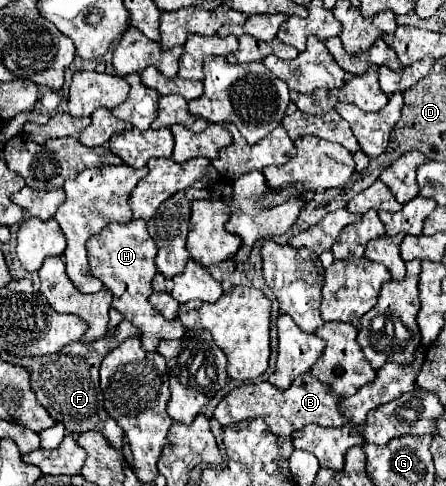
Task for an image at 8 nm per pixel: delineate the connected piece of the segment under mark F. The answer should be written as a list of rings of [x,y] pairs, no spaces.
[[[121,321],[115,335],[97,339],[95,343],[69,343],[61,351],[45,355],[45,357],[23,357],[17,363],[27,369],[31,375],[31,389],[37,395],[39,403],[45,407],[45,411],[55,419],[65,425],[67,431],[71,433],[83,433],[89,429],[99,429],[121,453],[121,439],[123,431],[117,427],[117,423],[107,415],[103,409],[103,395],[99,387],[99,365],[103,357],[117,347],[121,341],[127,337],[135,335],[135,327],[127,321]]]

